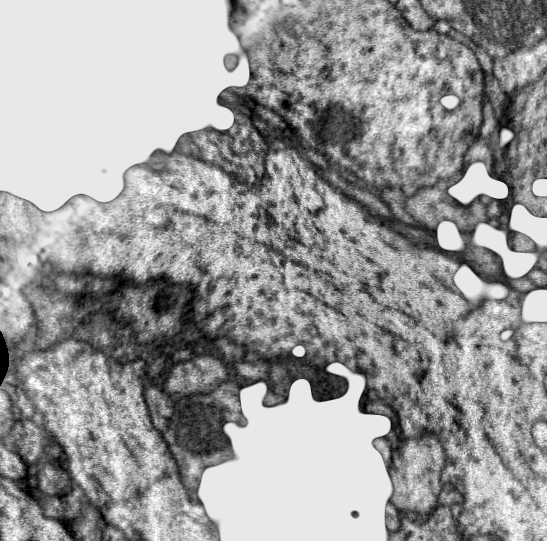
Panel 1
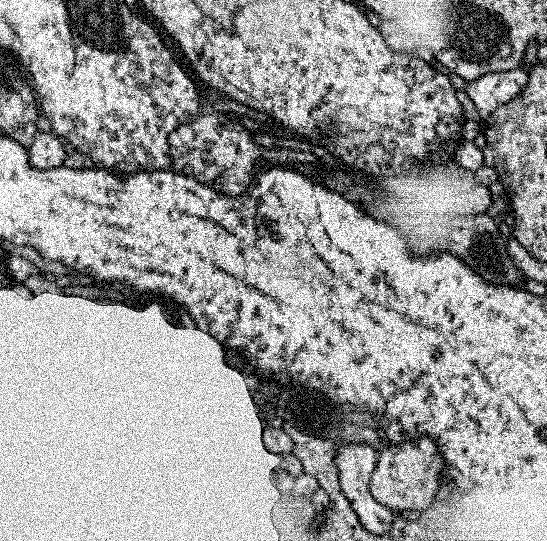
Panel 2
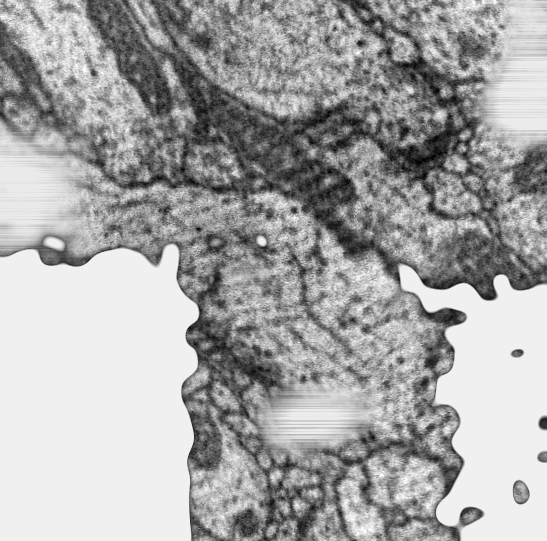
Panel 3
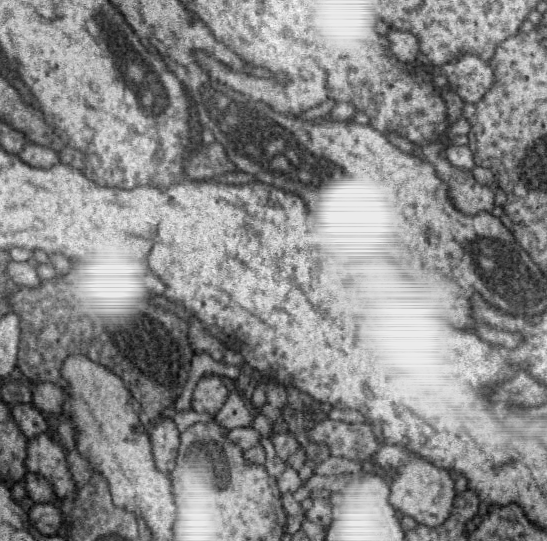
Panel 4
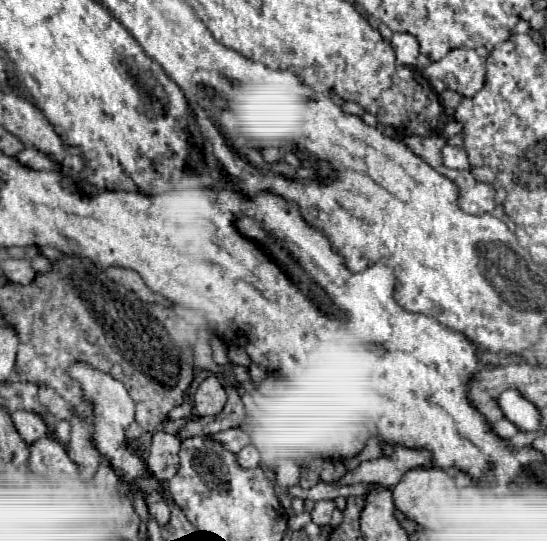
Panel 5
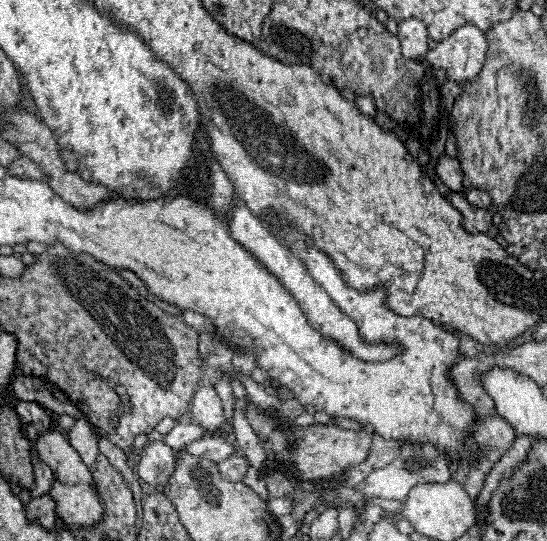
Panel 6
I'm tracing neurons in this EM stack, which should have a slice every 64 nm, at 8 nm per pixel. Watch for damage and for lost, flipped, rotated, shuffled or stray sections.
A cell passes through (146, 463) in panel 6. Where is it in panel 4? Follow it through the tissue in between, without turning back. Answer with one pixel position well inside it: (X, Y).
(166, 439)

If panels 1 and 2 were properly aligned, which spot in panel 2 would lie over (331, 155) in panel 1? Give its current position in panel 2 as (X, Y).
(334, 156)

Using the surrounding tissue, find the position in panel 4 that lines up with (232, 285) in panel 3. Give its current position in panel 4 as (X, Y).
(244, 289)

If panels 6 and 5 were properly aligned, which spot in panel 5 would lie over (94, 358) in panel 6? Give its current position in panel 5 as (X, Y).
(91, 363)

